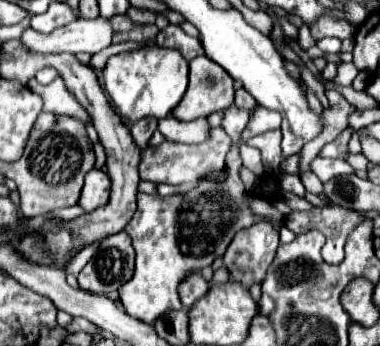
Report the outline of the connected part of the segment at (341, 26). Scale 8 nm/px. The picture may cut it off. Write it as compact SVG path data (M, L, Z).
M321 16L315 24L311 24L311 36L313 40L321 40L323 36L337 36L337 38L349 38L351 26L347 20L335 18L335 16Z

